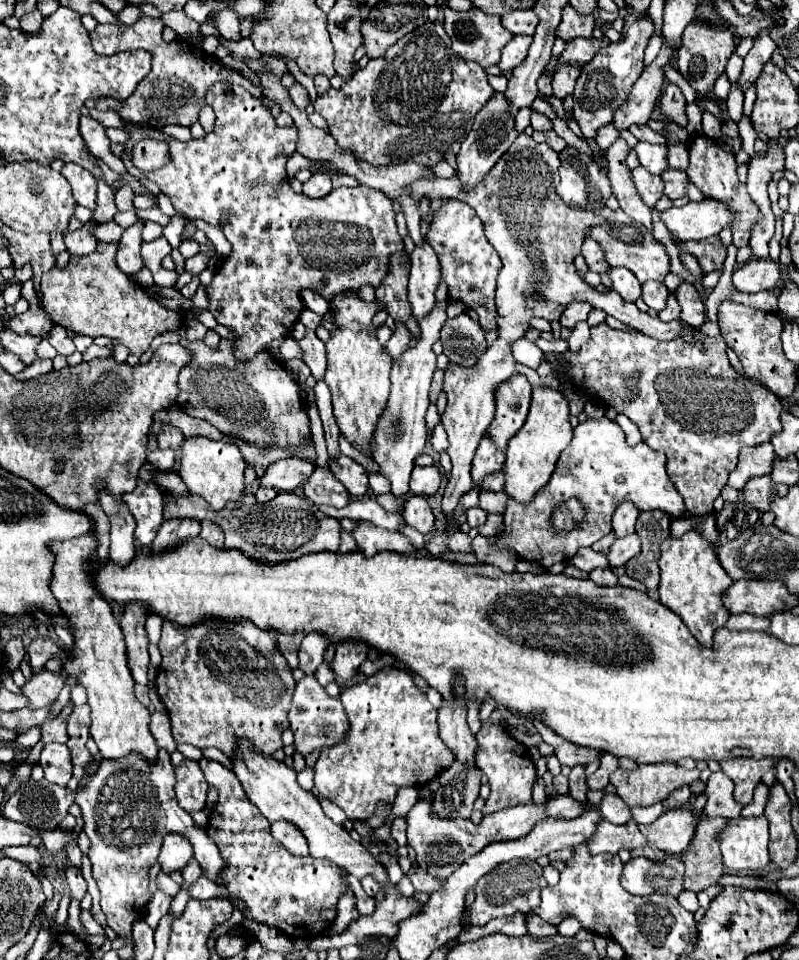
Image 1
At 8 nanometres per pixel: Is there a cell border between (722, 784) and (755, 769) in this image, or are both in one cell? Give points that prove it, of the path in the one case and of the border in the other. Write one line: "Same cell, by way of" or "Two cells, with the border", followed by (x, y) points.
Two cells, with the border (720, 769), (722, 769), (722, 771), (725, 772), (727, 776), (730, 776), (733, 779), (733, 798), (744, 807)

